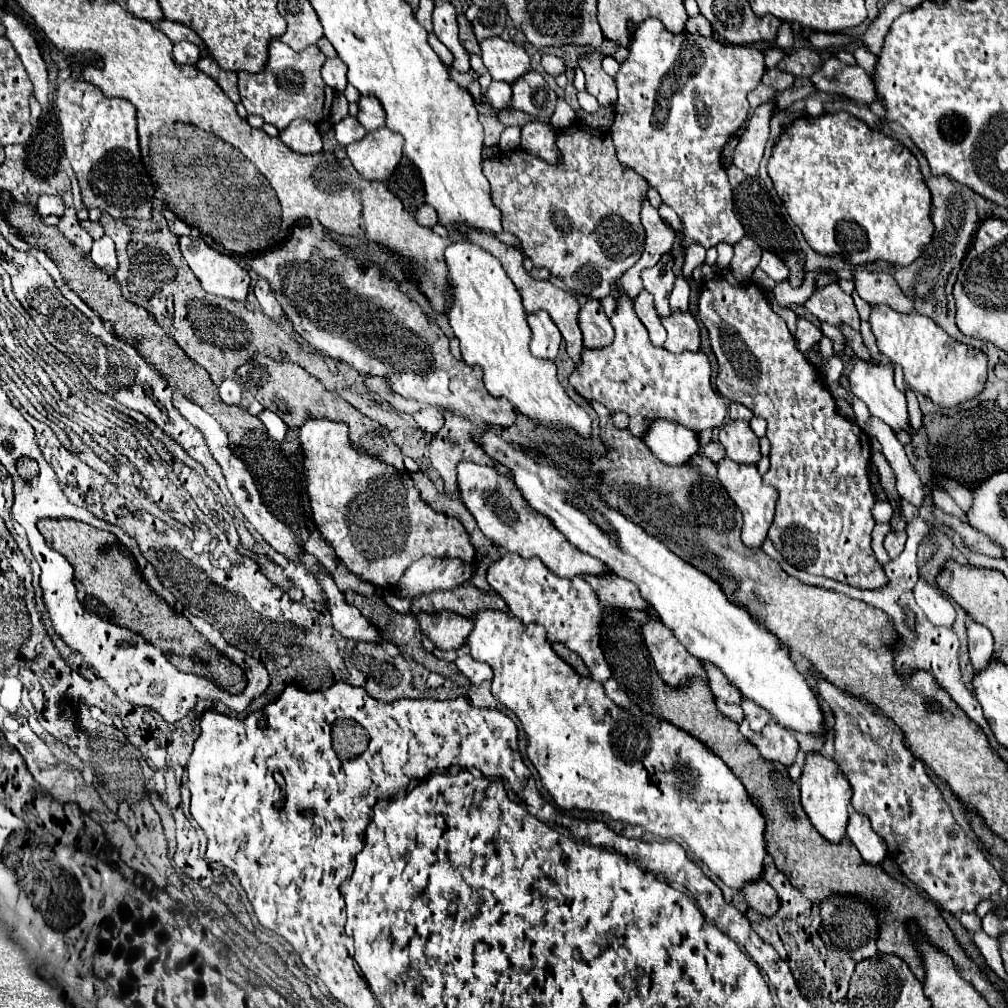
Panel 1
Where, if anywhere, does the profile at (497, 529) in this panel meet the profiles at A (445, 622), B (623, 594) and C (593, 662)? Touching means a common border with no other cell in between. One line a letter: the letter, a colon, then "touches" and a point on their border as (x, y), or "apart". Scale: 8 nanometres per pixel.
A: apart
B: touches (595, 573)
C: touches (543, 564)

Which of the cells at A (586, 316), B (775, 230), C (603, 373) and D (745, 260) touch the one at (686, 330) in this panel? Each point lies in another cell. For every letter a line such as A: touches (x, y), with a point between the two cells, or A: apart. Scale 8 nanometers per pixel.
A: apart
B: apart
C: touches (680, 352)
D: apart

